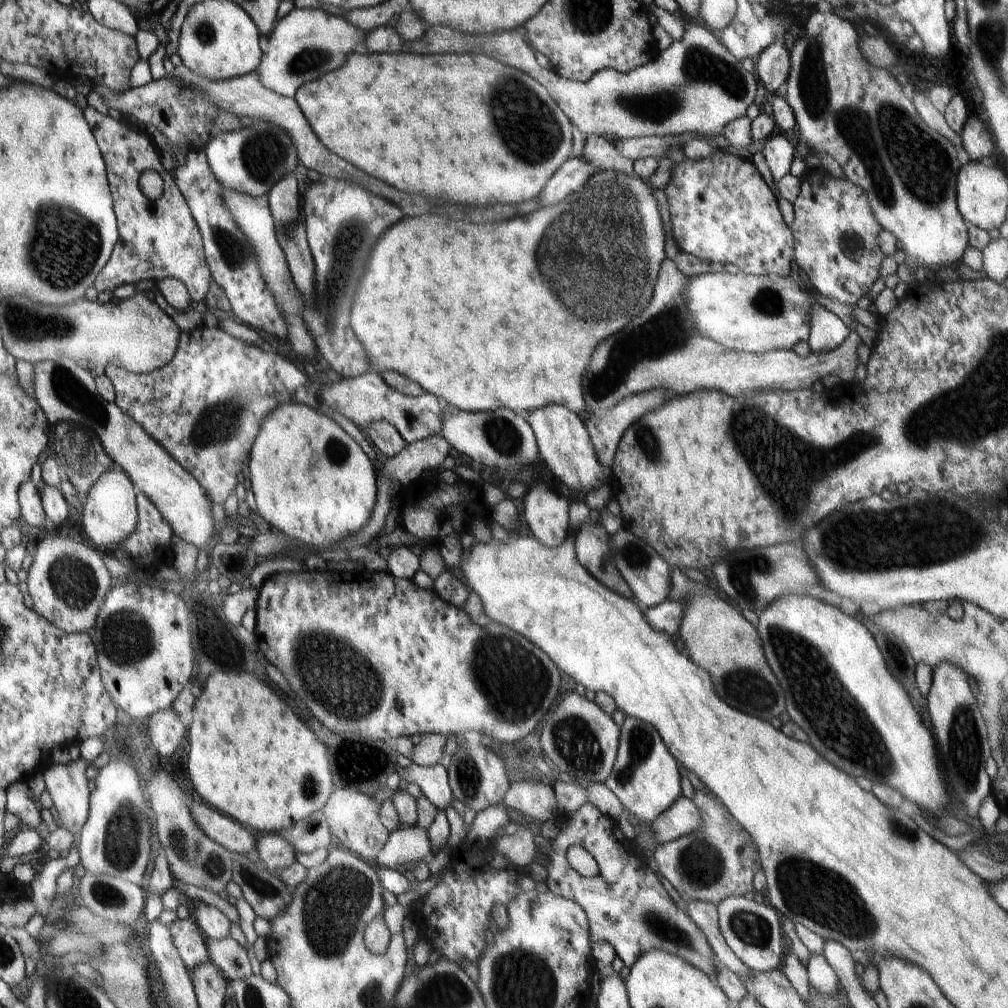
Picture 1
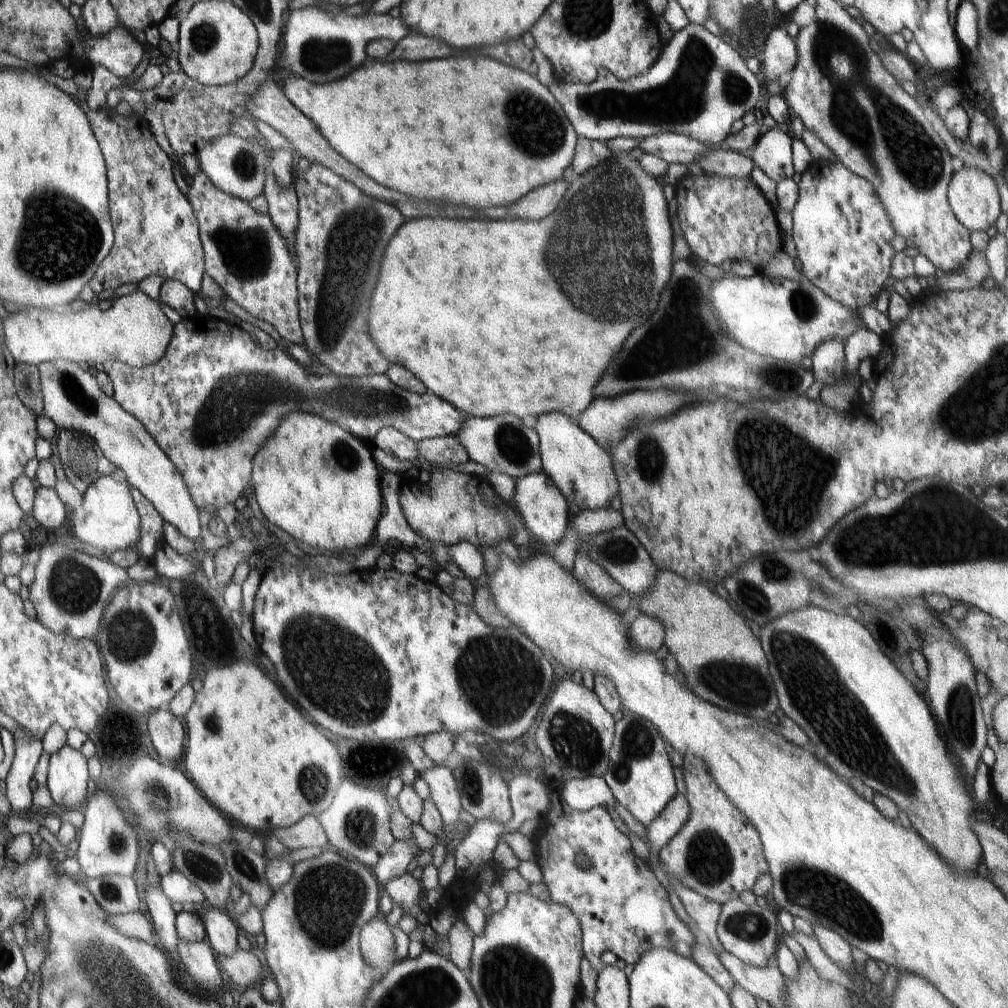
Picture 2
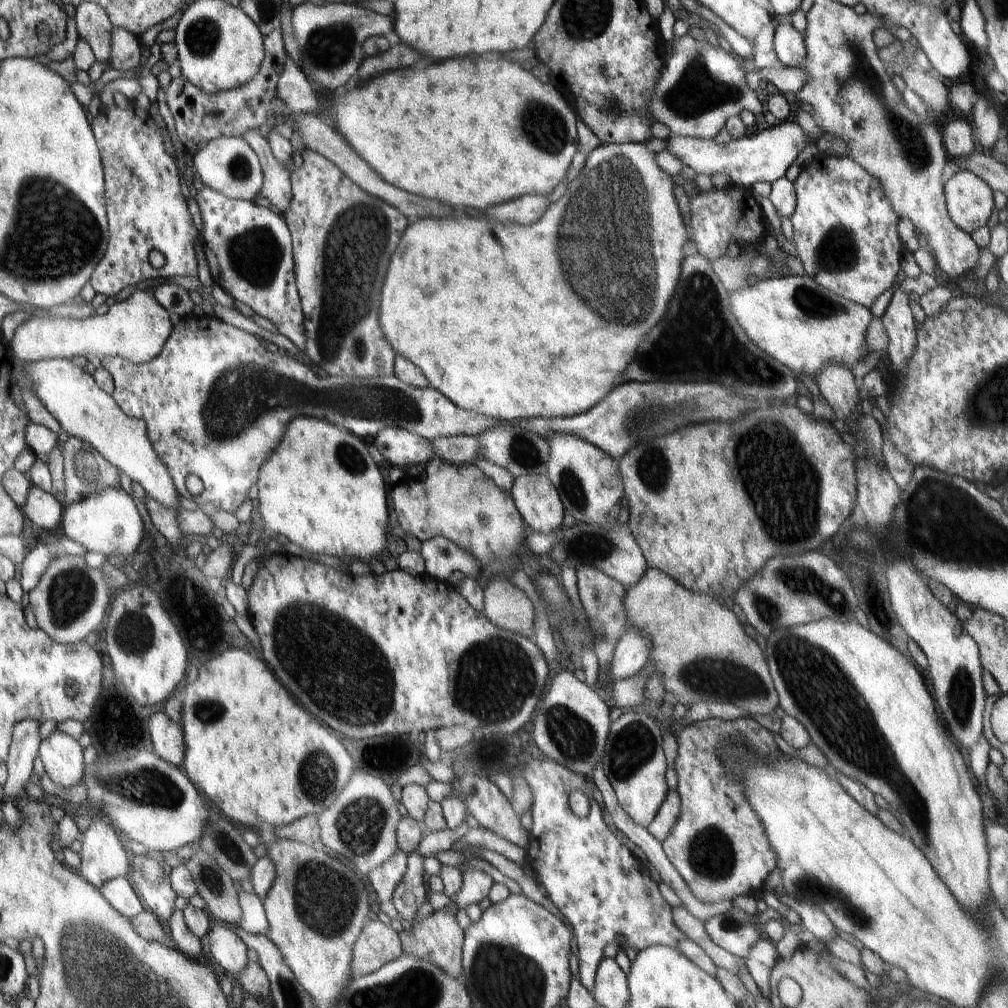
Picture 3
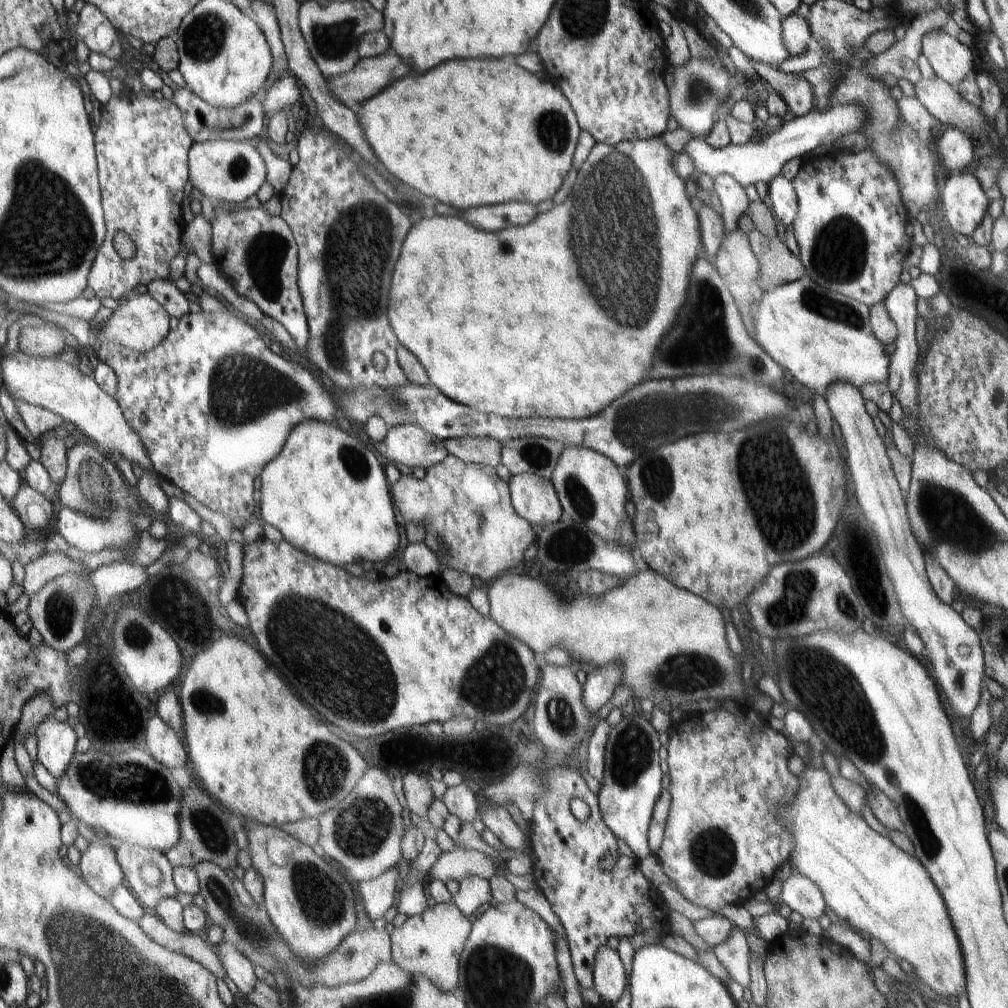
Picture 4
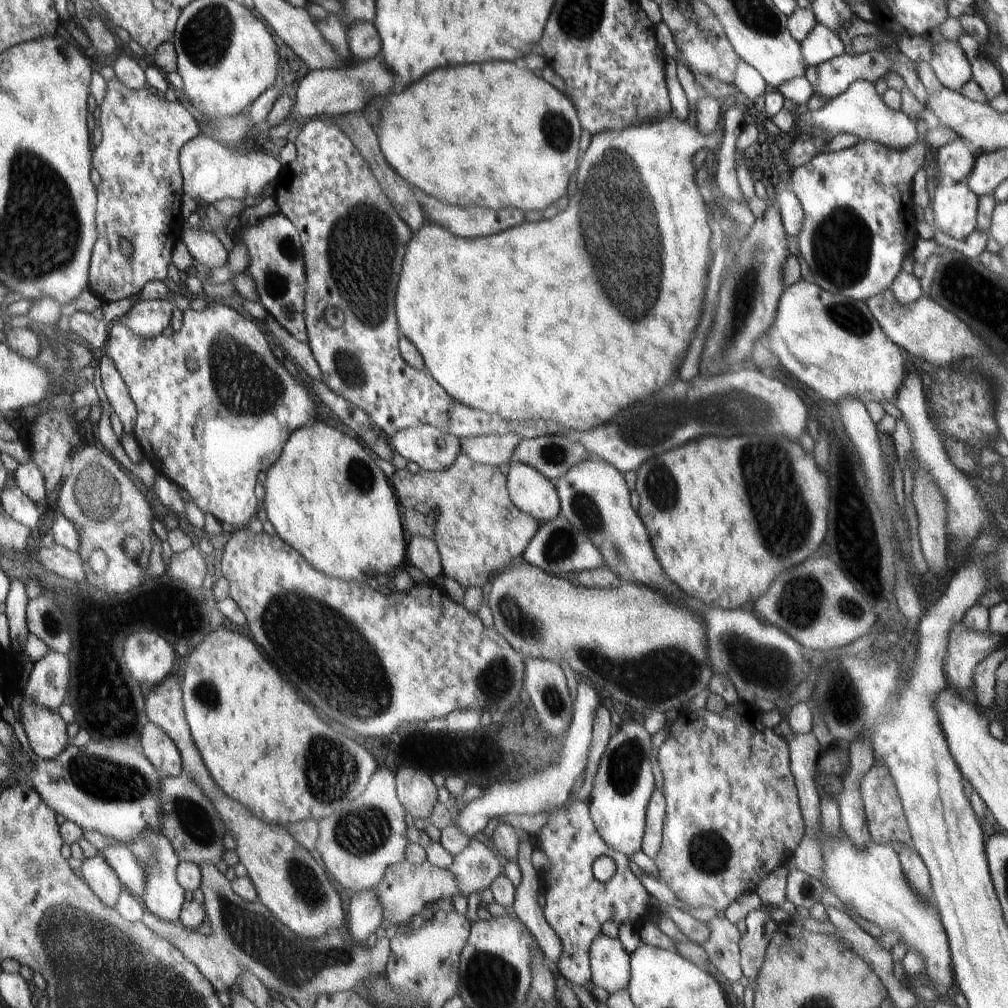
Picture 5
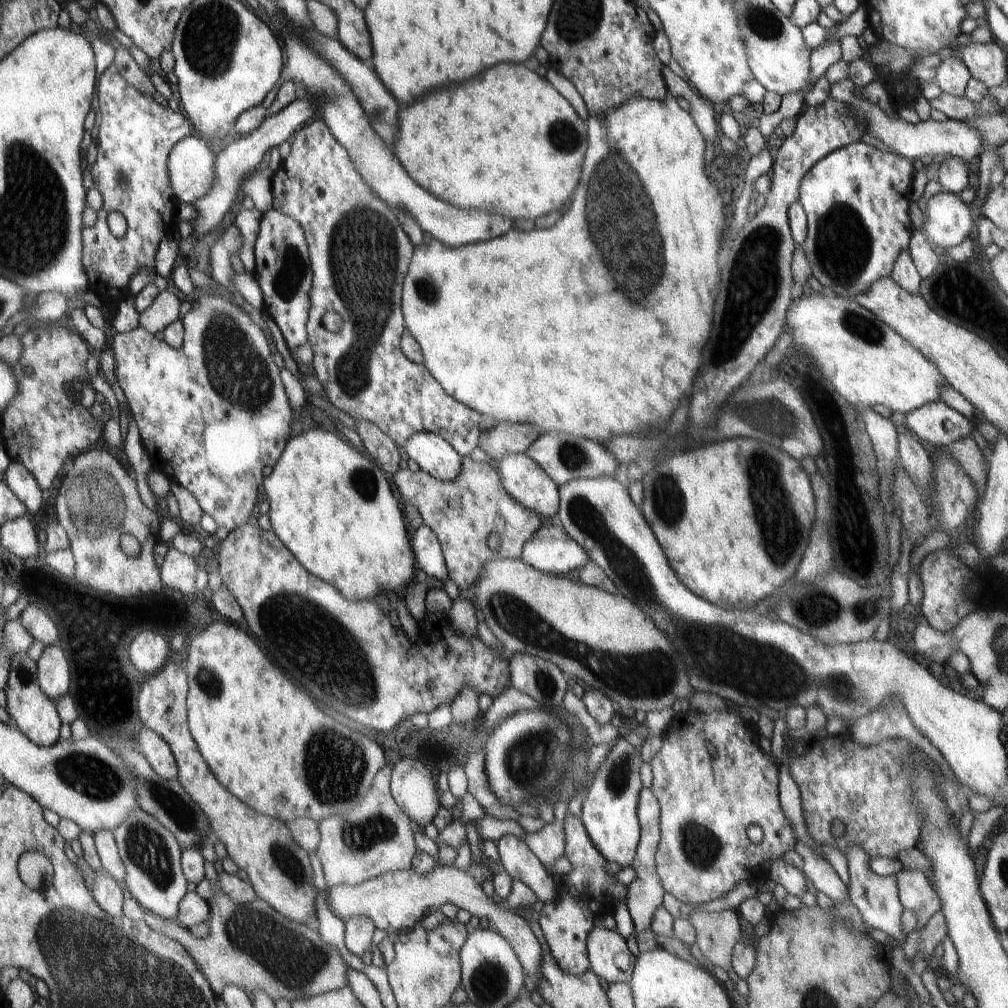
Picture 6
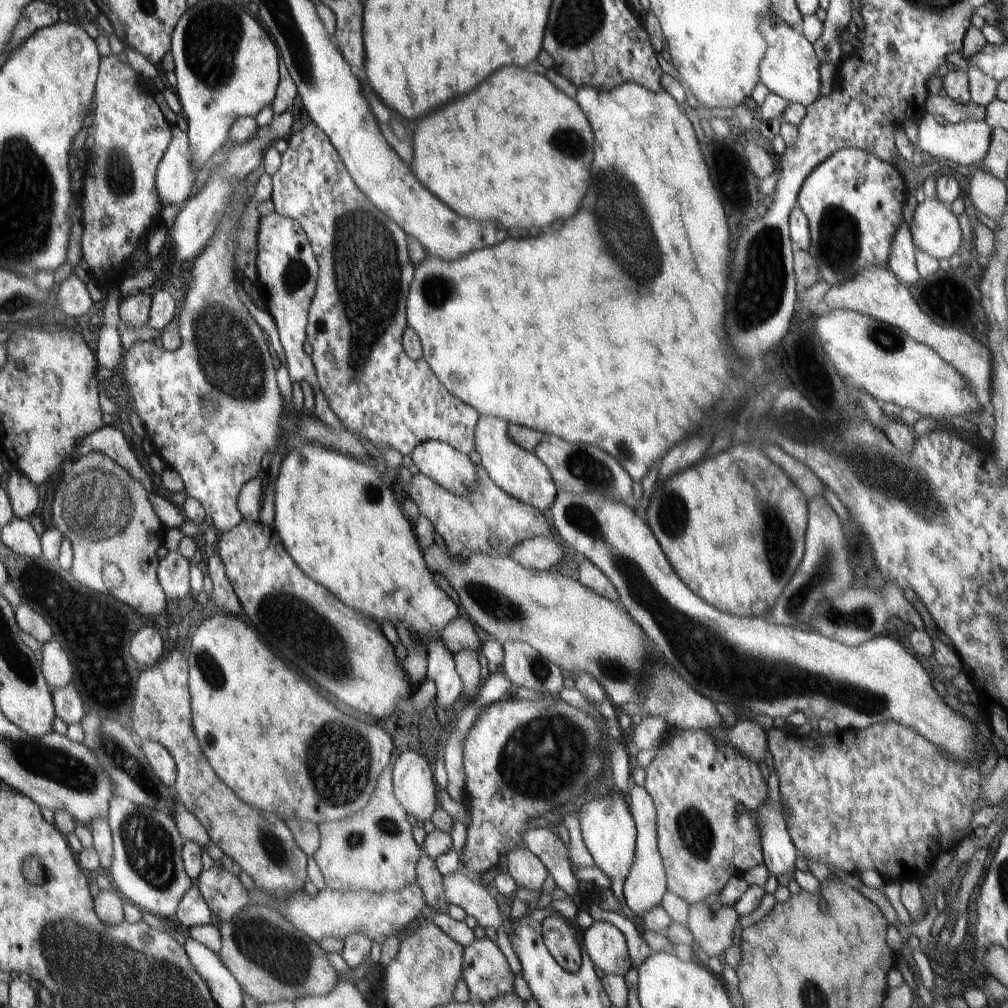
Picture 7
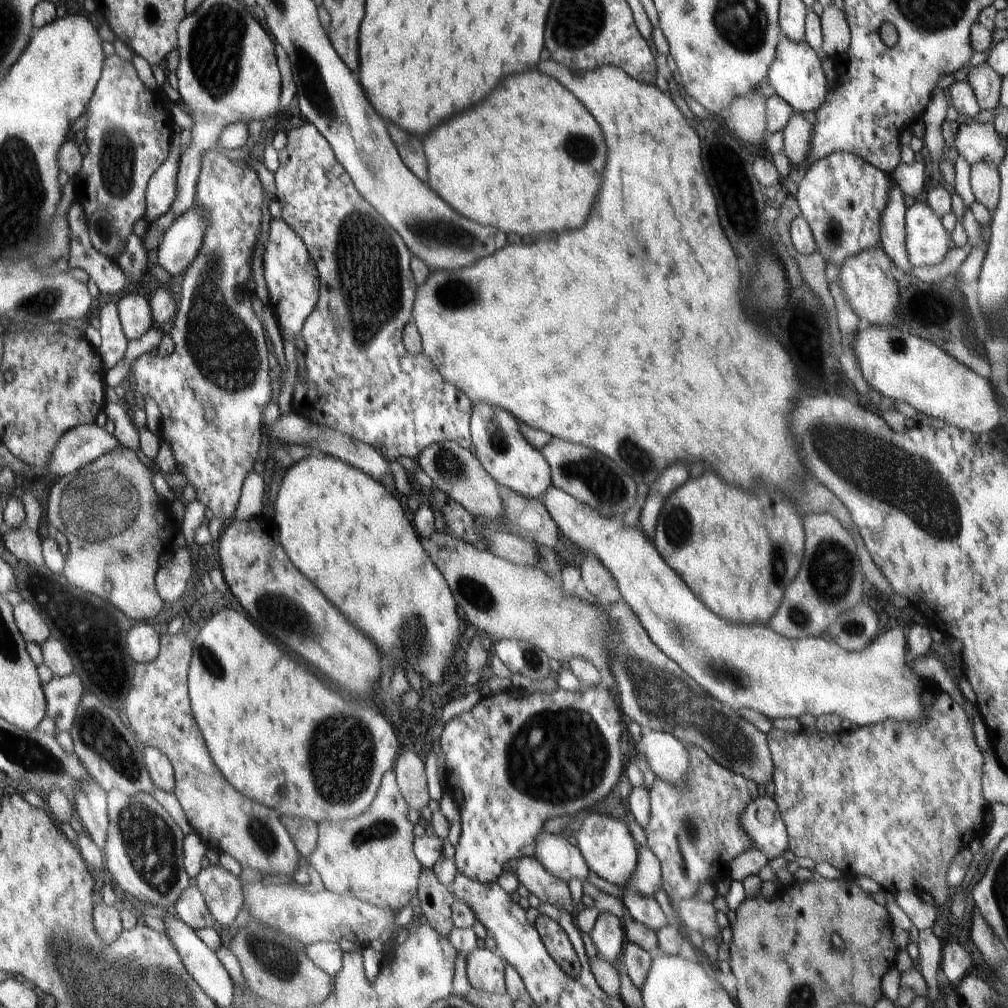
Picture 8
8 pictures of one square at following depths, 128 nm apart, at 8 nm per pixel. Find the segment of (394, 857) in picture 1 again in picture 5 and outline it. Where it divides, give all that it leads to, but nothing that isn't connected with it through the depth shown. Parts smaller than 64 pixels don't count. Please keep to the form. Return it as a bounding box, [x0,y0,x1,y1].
[344,888,382,943]

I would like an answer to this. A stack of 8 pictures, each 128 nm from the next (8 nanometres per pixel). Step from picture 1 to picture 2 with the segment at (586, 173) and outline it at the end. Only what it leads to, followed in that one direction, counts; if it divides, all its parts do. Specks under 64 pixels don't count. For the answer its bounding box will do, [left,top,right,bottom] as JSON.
[506,180,568,220]

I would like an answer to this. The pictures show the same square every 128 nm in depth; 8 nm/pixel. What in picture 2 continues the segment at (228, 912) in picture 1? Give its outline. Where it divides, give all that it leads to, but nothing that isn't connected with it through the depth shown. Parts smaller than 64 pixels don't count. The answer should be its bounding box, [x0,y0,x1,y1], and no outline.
[160,869,205,904]

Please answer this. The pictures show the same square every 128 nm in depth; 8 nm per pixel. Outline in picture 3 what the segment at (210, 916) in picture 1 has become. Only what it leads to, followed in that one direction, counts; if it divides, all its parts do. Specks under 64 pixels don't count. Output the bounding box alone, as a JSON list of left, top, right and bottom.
[208,921,248,979]

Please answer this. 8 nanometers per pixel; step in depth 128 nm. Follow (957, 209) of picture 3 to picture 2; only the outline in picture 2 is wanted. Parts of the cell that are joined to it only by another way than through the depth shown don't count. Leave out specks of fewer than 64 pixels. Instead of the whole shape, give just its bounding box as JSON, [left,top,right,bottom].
[947,167,1000,231]

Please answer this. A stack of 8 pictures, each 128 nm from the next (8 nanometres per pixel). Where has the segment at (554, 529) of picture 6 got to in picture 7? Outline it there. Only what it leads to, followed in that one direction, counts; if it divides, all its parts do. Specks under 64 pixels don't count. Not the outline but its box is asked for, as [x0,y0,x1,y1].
[509,536,567,570]

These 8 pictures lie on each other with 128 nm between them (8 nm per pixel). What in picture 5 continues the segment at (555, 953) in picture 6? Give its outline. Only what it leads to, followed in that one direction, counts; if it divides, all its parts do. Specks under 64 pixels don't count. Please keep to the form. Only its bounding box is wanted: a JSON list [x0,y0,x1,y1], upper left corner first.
[537,799,651,986]

